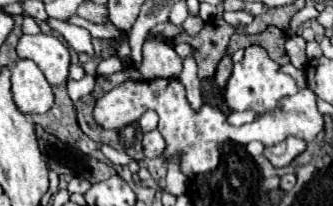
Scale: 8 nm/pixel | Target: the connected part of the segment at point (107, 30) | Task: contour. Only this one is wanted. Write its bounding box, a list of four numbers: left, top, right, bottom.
[67,16,121,40]

